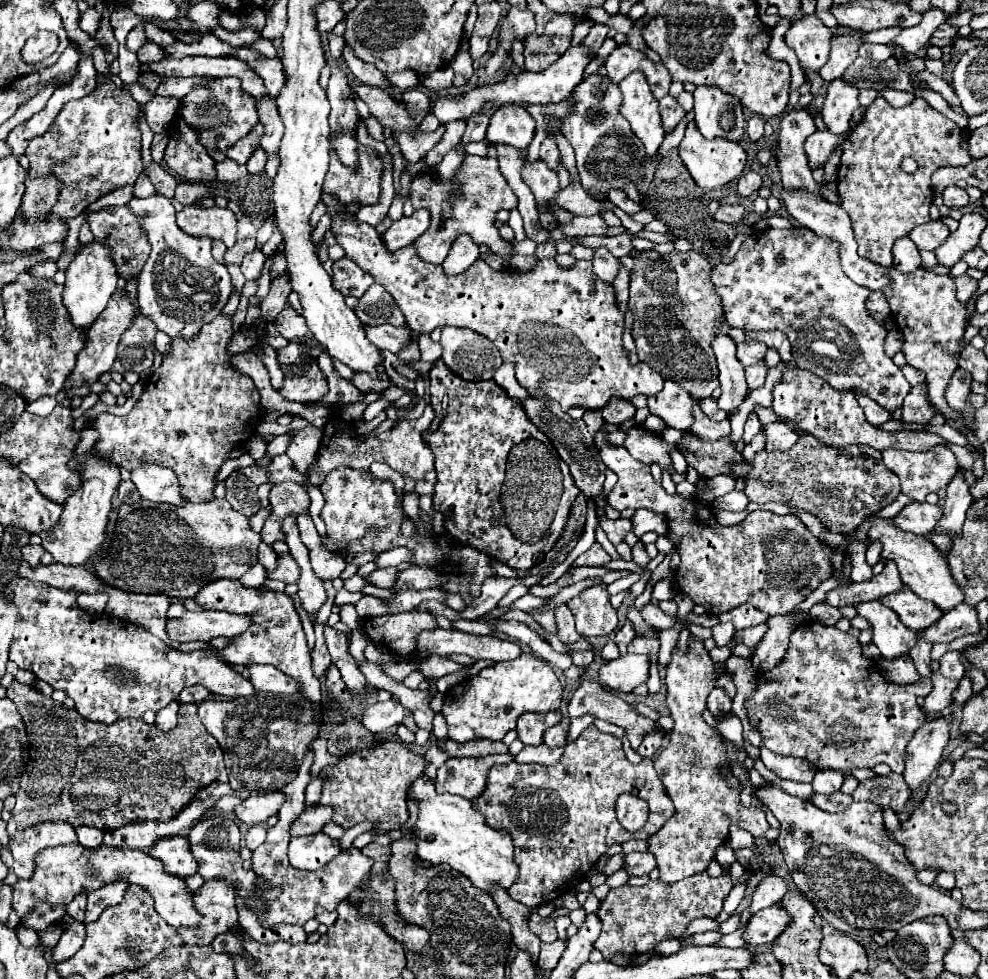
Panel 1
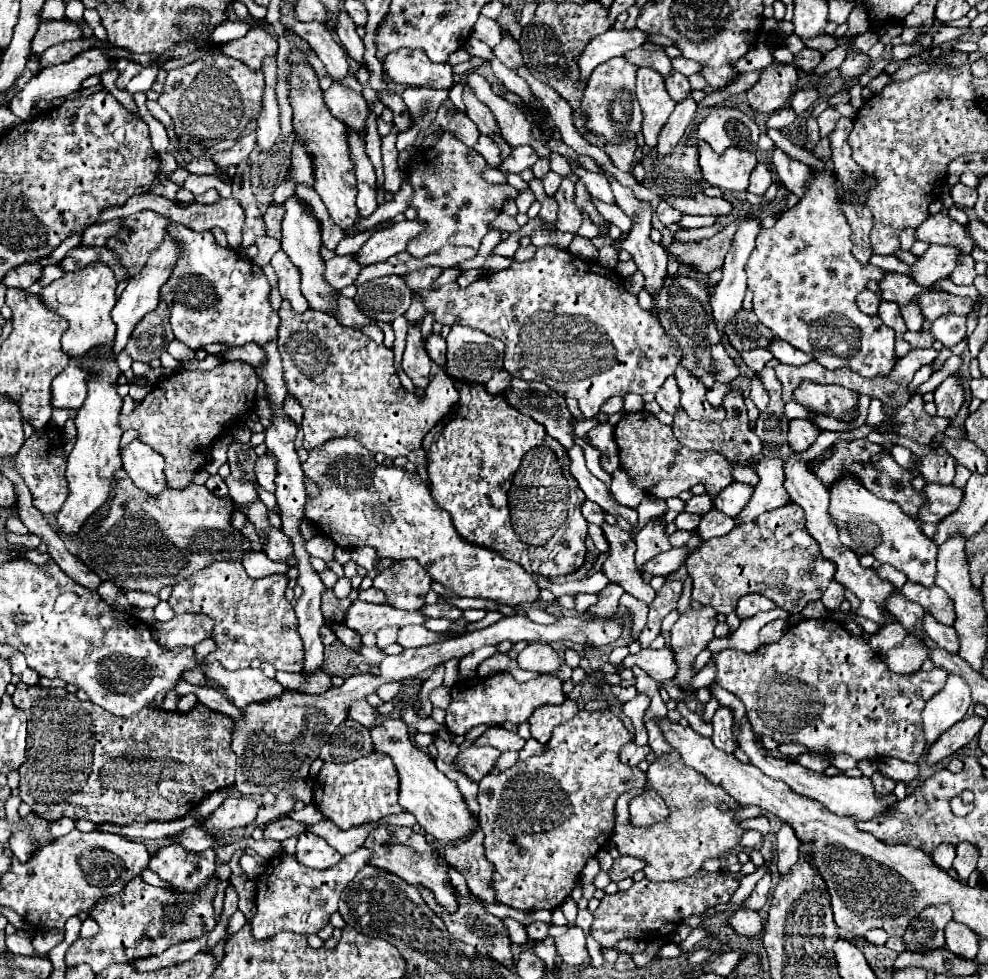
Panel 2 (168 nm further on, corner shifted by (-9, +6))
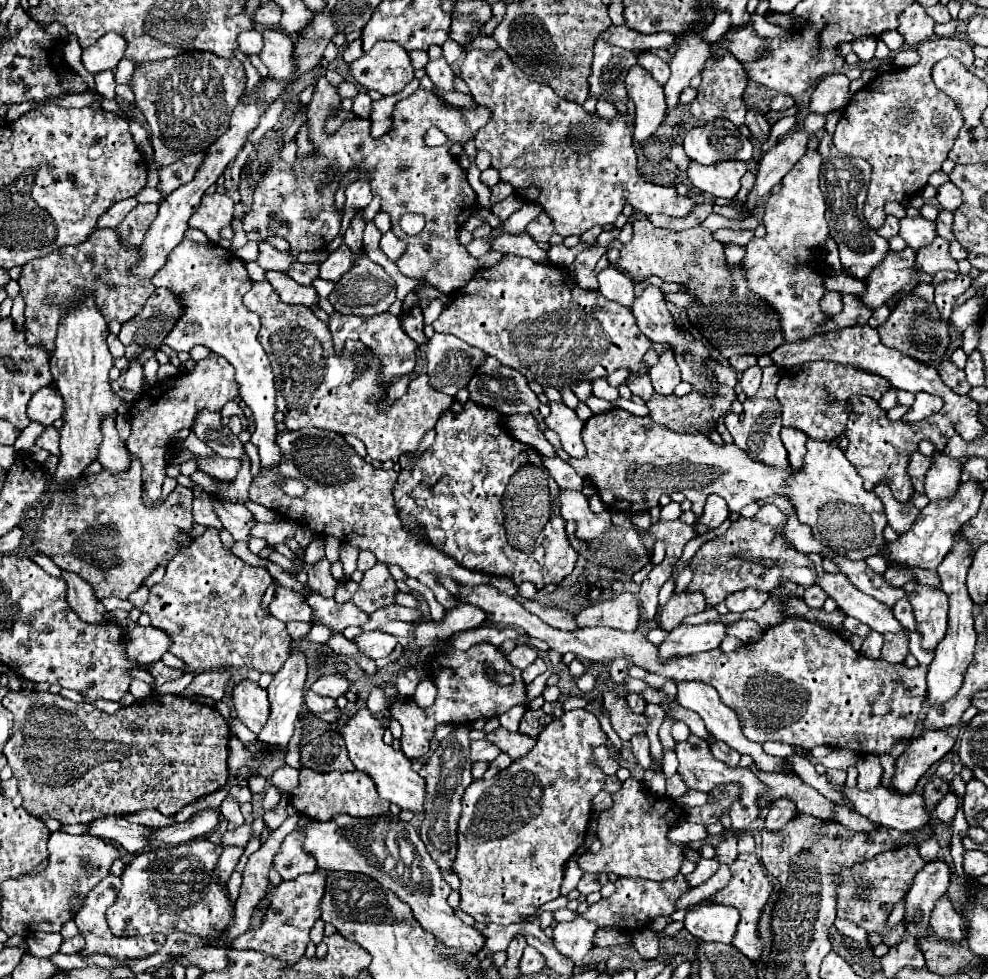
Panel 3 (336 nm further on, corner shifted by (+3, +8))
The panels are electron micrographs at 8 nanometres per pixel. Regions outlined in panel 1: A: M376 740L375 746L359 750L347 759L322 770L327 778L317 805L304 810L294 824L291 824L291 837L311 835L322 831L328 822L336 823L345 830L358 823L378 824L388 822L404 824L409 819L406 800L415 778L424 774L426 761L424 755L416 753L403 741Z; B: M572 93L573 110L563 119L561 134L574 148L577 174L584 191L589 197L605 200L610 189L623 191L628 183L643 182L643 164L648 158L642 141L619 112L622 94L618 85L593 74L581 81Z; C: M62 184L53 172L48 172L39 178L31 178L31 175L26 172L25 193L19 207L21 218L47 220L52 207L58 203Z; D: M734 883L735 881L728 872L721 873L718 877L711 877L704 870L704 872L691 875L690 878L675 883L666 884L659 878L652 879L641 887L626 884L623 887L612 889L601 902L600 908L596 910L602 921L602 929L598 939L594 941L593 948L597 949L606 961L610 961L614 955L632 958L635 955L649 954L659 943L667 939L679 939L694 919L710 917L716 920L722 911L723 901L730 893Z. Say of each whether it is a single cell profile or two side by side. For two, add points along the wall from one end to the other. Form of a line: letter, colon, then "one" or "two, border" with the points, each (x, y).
A: two, border (318, 804), (329, 805), (332, 808), (332, 821)
B: one
C: one
D: one

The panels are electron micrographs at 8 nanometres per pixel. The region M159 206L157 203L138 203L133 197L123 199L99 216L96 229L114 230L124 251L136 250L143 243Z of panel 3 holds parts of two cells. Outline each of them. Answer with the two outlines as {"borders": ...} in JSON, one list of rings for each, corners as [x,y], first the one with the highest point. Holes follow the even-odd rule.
{"borders":[[[[133,197],[118,201],[118,203],[112,205],[110,209],[107,209],[103,215],[99,216],[96,229],[114,230],[115,227],[118,227],[119,223],[123,221],[127,212],[132,211],[137,204],[137,199]]],[[[138,203],[132,211],[127,212],[119,226],[115,227],[114,231],[124,251],[136,250],[143,243],[149,225],[158,214],[159,206],[157,203]]]]}

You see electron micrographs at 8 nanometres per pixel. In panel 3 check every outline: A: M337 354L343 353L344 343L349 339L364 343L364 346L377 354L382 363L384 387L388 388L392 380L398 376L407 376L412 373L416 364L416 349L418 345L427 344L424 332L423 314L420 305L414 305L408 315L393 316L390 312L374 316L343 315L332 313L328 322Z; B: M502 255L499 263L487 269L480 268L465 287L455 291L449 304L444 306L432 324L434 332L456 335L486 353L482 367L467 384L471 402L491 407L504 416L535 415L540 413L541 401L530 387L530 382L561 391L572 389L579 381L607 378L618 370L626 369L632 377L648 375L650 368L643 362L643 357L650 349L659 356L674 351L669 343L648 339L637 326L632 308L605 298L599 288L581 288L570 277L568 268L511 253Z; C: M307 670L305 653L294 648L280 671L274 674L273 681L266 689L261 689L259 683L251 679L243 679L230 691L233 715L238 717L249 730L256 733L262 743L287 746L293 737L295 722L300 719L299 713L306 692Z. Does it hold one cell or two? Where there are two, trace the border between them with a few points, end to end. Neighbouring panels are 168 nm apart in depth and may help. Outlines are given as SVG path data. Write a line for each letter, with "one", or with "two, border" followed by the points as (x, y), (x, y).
A: two, border (401, 317), (399, 322), (402, 330), (419, 344)
B: two, border (487, 356), (490, 355), (504, 365), (511, 366), (530, 381)
C: two, border (266, 689), (269, 713), (267, 720), (257, 734)

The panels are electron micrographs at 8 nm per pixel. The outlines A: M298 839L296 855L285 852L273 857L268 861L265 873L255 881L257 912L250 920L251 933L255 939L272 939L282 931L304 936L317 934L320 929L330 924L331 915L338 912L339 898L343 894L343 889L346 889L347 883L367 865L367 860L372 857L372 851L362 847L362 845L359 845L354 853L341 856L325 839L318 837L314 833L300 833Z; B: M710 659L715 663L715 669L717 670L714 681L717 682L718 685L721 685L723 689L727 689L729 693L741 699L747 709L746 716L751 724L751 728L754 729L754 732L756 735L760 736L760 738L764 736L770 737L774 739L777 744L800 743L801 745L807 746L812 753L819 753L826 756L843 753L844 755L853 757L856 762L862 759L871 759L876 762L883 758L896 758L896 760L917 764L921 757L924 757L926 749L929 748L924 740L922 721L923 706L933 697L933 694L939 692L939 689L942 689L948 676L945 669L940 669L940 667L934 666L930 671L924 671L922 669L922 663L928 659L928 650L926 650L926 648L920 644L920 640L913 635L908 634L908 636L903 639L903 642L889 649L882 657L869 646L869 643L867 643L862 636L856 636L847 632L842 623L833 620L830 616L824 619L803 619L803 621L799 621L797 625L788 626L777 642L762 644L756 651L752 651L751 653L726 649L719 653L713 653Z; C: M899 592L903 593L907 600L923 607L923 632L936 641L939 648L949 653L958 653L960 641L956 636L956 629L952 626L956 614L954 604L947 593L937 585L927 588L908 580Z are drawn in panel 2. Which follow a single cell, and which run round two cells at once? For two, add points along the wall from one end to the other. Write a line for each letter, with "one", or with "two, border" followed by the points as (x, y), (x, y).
A: two, border (295, 855), (301, 864), (308, 868), (316, 869), (329, 868), (337, 864), (342, 856)
B: two, border (883, 657), (884, 663), (895, 672), (909, 673), (919, 668), (921, 669)
C: two, border (924, 612), (928, 611), (940, 623), (951, 626)

